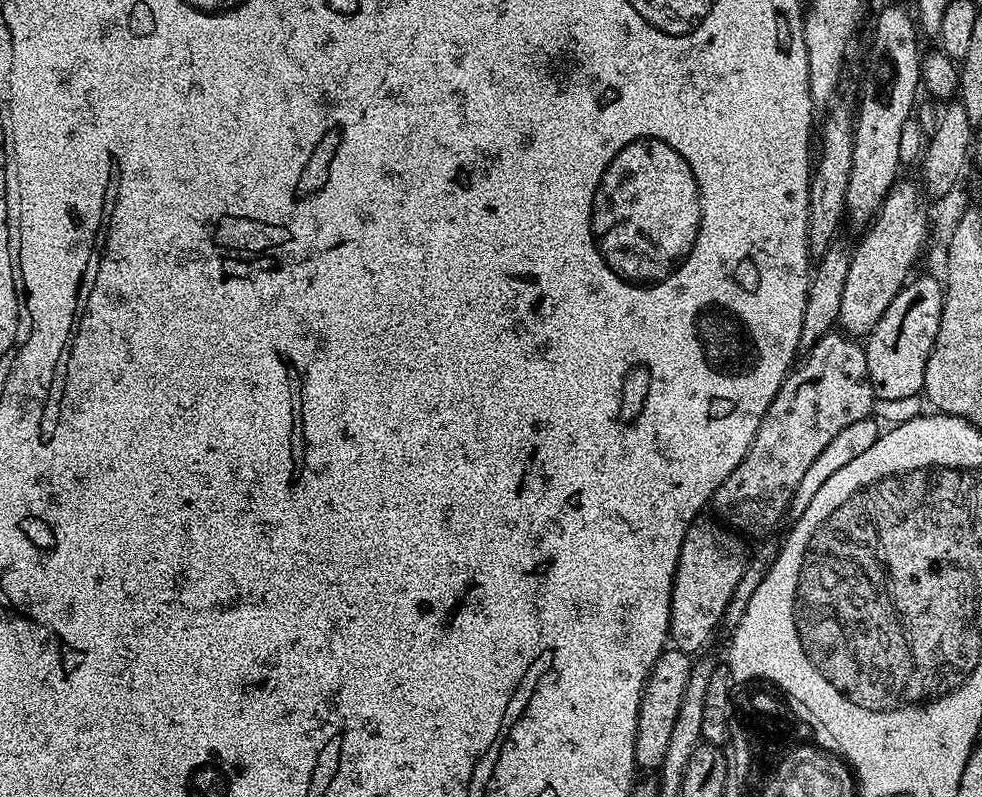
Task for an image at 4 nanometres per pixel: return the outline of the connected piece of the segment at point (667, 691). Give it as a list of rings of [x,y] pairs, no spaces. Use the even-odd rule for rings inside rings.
[[[675,646],[665,647],[663,654],[652,668],[648,681],[644,684],[644,693],[640,695],[638,726],[634,738],[634,758],[636,767],[641,773],[659,773],[662,762],[666,762],[670,734],[673,733],[674,722],[678,719],[678,708],[682,706],[686,682],[690,682],[690,670],[693,663],[693,657],[689,653],[680,652]]]

